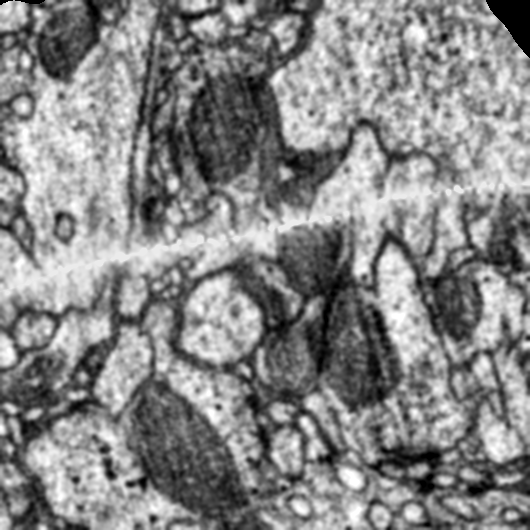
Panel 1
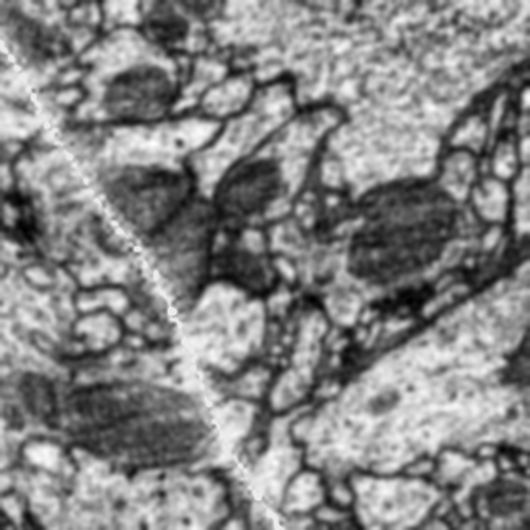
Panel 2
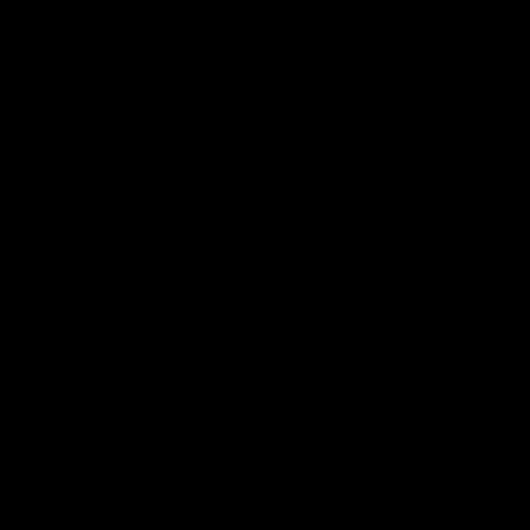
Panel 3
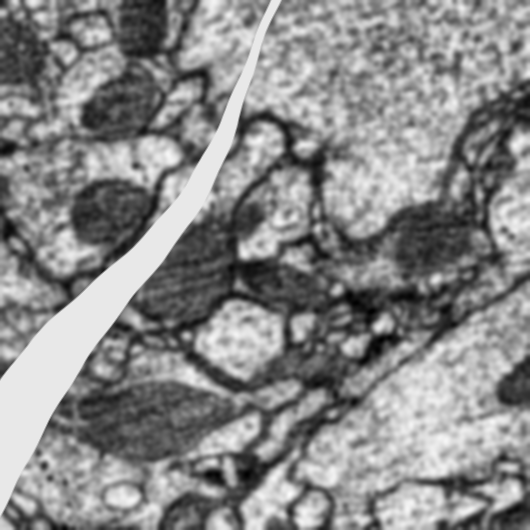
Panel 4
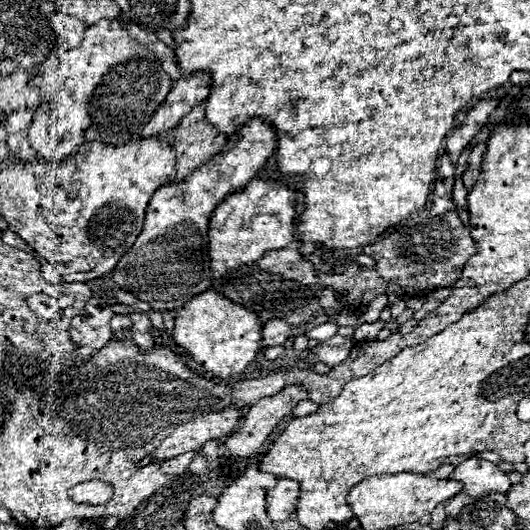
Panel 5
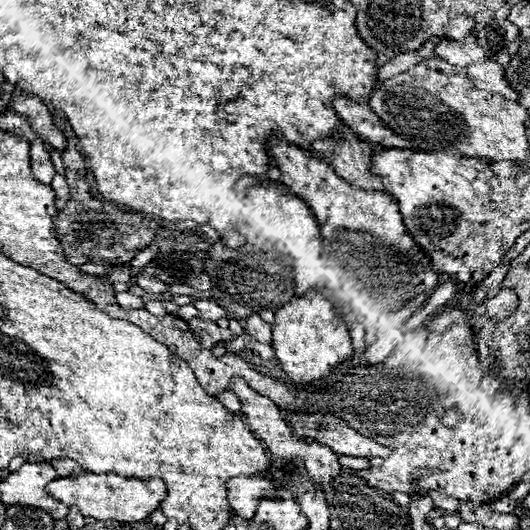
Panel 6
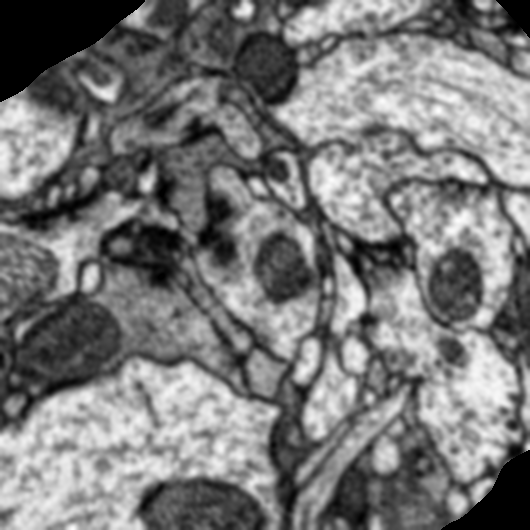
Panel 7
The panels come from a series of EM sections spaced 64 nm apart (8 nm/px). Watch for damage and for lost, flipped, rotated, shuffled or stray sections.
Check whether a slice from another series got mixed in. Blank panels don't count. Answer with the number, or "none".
7

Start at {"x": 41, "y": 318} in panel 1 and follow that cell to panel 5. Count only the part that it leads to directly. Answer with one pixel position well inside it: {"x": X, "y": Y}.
{"x": 282, "y": 502}

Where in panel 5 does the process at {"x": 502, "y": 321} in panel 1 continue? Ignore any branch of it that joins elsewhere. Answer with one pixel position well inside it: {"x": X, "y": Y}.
{"x": 111, "y": 81}

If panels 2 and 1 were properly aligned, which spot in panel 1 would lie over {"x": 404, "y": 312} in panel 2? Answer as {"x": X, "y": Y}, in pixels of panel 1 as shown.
{"x": 162, "y": 146}

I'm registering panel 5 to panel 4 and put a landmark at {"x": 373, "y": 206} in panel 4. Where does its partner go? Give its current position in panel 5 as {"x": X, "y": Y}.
{"x": 363, "y": 216}

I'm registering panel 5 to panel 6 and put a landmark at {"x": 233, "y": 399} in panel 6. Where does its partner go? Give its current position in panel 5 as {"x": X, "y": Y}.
{"x": 295, "y": 409}

